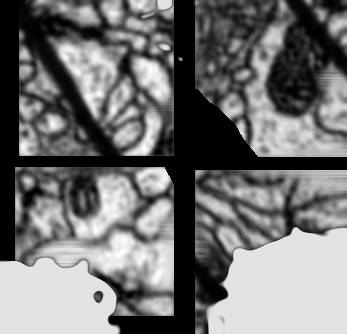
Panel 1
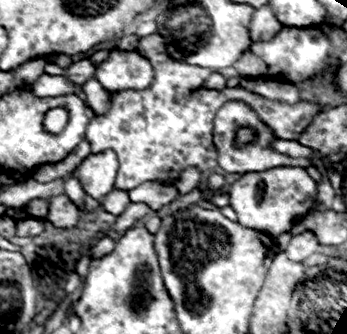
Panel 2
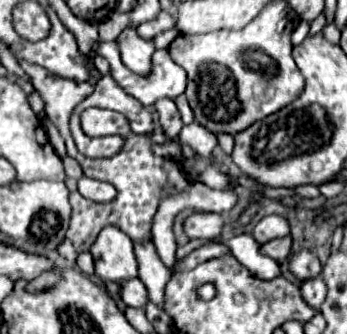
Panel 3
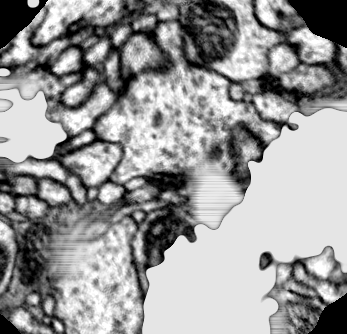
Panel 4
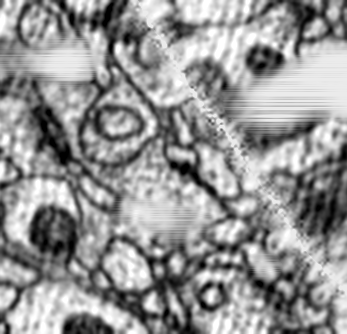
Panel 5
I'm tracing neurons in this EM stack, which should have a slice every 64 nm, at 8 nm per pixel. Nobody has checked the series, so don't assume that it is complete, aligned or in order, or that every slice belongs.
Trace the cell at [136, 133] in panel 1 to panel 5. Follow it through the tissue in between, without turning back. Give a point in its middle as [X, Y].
[231, 233]

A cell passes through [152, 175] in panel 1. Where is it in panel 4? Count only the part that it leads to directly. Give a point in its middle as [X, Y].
[274, 10]

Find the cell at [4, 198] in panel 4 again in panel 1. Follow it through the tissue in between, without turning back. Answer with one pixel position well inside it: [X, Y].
[29, 108]

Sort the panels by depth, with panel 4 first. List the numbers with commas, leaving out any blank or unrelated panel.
4, 2, 5, 3, 1

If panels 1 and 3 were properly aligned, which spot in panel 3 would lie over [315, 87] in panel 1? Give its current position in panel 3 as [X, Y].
[288, 117]

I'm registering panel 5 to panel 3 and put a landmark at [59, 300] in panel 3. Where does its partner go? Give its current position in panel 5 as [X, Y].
[67, 314]

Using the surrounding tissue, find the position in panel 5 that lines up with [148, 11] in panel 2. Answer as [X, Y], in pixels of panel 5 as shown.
[65, 283]

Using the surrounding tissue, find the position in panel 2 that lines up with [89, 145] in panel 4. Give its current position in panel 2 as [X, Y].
[85, 159]

